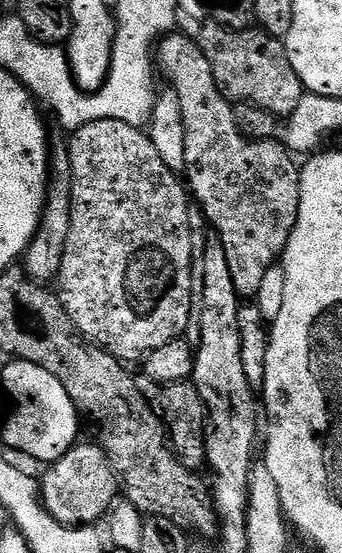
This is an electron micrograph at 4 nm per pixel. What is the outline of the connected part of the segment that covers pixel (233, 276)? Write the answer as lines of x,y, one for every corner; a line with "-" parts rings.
169,33
159,40
158,46
154,51
154,59
158,64
158,71
168,78
167,86
172,88
174,93
178,95
179,104
182,111
182,121
185,125
185,141
186,141
186,161
184,162
184,171
186,172
186,187
190,192
191,198
195,200
201,211
203,211
207,226
214,232
215,238
222,241
222,249
226,249
226,261
230,265
230,281
234,281
234,289
241,300
255,300
258,289
262,287
262,280
271,267
283,256
286,245
290,241
290,233
296,224
298,217
298,205
300,204
300,173
298,163
295,163
293,152
289,151
283,142
271,139
247,139
245,135
238,129
238,125
234,121
234,113
232,112
233,104
228,102
226,96
220,92
218,85
214,81
214,73
210,73
210,61
206,61
206,57
202,53
199,42
195,38
192,39
188,35
176,35
177,33

